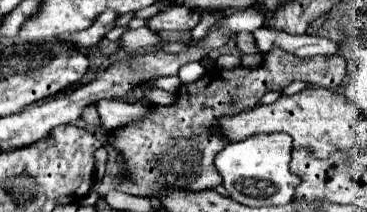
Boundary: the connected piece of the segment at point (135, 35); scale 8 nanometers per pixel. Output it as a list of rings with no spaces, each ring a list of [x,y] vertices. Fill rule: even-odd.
[[[135,29],[135,31],[127,31],[123,37],[121,37],[121,47],[123,49],[141,49],[141,47],[155,47],[161,43],[161,39],[151,31],[151,29]]]

